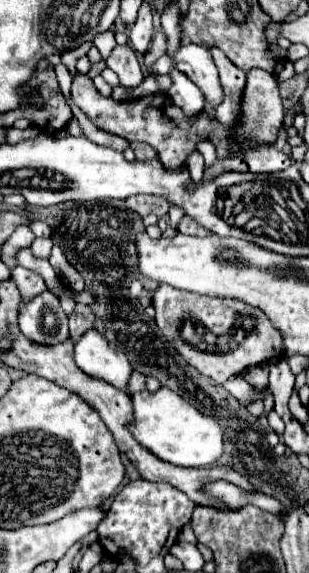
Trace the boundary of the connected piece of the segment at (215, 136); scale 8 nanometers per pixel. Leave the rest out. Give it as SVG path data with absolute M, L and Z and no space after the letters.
M250 69L246 73L246 87L244 87L242 101L240 101L240 113L232 127L226 127L218 119L212 119L206 111L198 113L196 117L186 117L184 111L178 105L174 105L172 99L164 93L154 93L154 95L140 97L134 101L114 101L112 97L100 95L92 79L86 75L74 77L72 101L102 131L124 137L130 143L142 141L142 143L152 145L166 171L182 169L188 157L196 151L196 145L200 141L210 141L216 147L218 159L224 159L228 155L242 155L256 147L274 145L276 135L282 127L282 119L284 119L284 107L282 107L278 83L274 75L264 69Z

